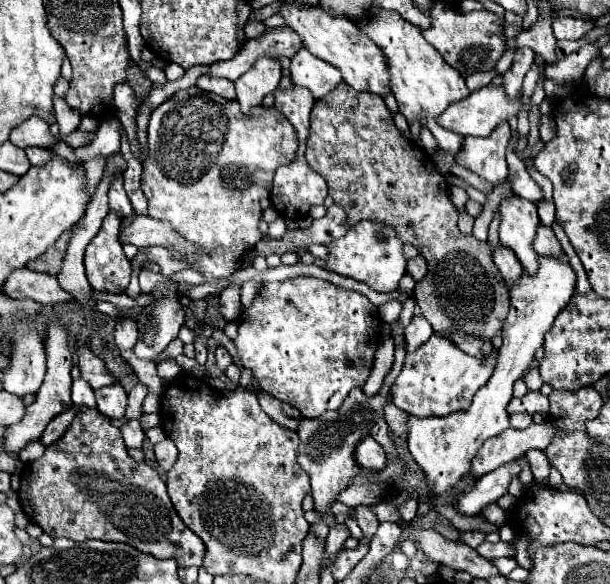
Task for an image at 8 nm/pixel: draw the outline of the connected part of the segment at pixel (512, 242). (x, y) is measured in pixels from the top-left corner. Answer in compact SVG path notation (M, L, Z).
M515 195L511 199L501 201L499 211L501 211L501 225L499 225L501 243L517 255L525 273L535 275L539 269L539 257L537 251L533 249L533 241L537 235L537 227L541 225L537 219L537 205Z

